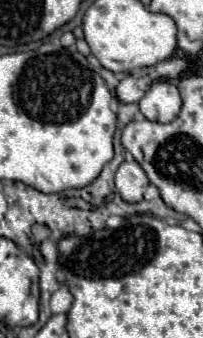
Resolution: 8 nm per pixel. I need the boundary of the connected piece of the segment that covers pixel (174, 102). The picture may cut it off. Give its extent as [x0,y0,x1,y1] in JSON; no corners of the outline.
[139,81,181,123]

